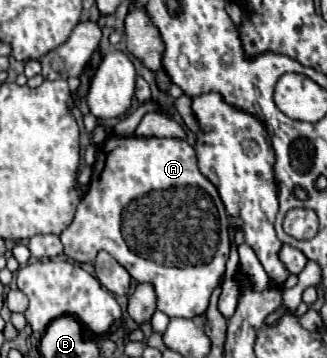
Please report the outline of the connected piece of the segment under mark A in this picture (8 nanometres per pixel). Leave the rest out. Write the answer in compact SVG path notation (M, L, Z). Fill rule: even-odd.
M110 134L102 146L102 156L92 168L88 190L84 192L74 220L60 234L64 254L78 264L94 262L100 250L106 250L138 284L152 284L158 298L158 310L170 318L196 318L208 308L210 294L226 270L230 254L228 216L218 190L204 178L196 164L194 148L182 138L142 138Z

